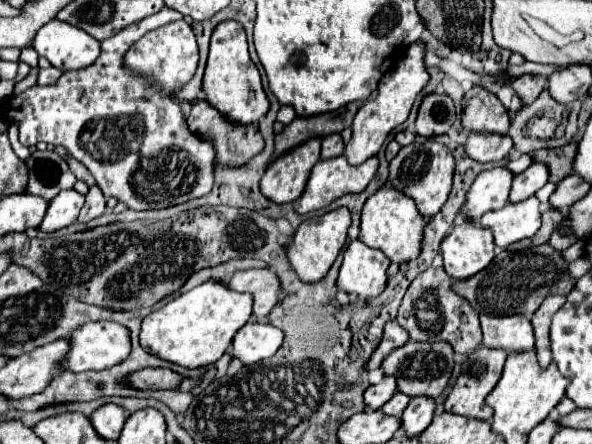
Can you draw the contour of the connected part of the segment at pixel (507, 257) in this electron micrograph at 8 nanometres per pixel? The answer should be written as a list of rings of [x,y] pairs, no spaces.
[[[542,244],[542,246],[534,246],[528,250],[520,250],[520,252],[498,252],[496,258],[488,264],[488,268],[484,268],[482,272],[478,272],[478,276],[472,276],[468,280],[452,280],[452,288],[454,292],[458,292],[462,298],[466,298],[470,302],[470,306],[474,310],[478,310],[480,314],[492,314],[492,316],[508,316],[508,314],[526,314],[532,316],[538,306],[544,302],[546,296],[550,294],[568,294],[574,288],[576,278],[570,276],[568,272],[568,262],[562,258],[562,252],[554,250],[550,244]]]

